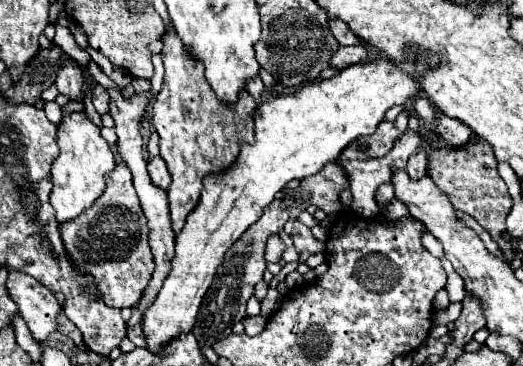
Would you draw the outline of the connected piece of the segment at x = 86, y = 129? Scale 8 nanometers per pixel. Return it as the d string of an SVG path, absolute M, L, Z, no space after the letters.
M69 113L63 115L61 123L57 125L57 145L59 155L53 159L51 167L51 181L53 191L49 203L55 209L55 217L59 223L69 221L81 215L87 207L93 205L105 191L105 175L115 167L115 157L101 137L101 129L89 121L87 113Z

